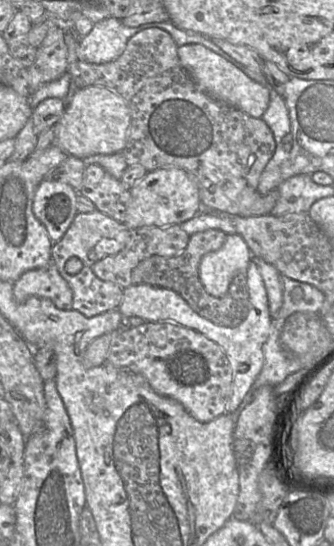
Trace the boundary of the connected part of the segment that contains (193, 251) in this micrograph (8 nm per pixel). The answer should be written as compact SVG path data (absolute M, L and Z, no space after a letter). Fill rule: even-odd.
M210 229L191 235L183 252L171 257L152 256L141 263L132 272L133 284L146 284L172 290L180 295L202 318L222 327L236 327L249 312L249 298L245 274L239 274L230 283L227 293L222 297L211 296L199 279L199 264L208 253L222 247L227 234L220 230Z

